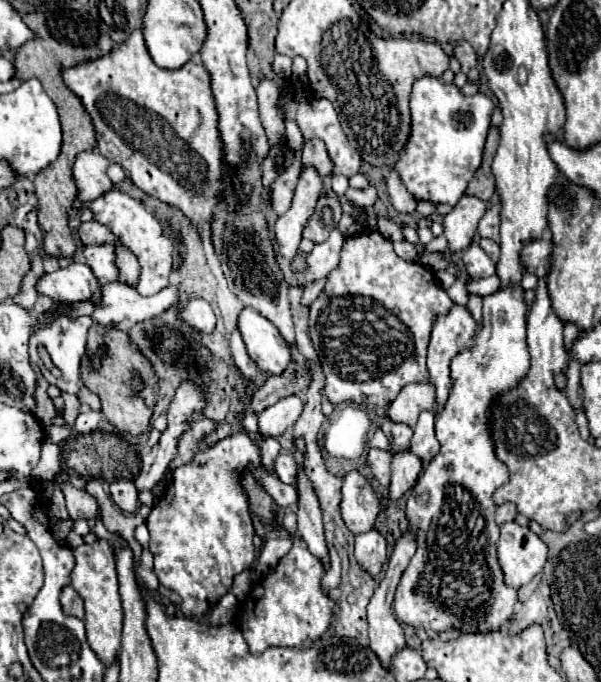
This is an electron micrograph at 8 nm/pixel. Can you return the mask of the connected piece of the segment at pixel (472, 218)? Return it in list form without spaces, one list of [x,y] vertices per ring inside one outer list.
[[[464,195],[458,205],[444,217],[444,235],[448,239],[450,251],[462,251],[472,243],[472,237],[478,229],[478,221],[484,217],[486,209],[486,201],[472,195]]]

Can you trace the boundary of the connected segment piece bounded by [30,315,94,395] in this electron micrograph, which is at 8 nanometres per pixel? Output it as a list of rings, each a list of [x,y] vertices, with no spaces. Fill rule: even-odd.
[[[56,315],[52,319],[52,323],[48,327],[42,327],[42,329],[34,329],[32,337],[30,337],[30,361],[36,363],[44,375],[44,379],[52,385],[56,385],[60,391],[66,391],[66,393],[72,393],[76,395],[78,389],[80,389],[80,359],[84,355],[84,349],[86,349],[86,335],[88,335],[88,329],[92,327],[92,319],[88,317],[68,317],[68,315]],[[38,345],[44,345],[46,351],[50,353],[52,357],[52,363],[54,367],[58,369],[58,375],[46,371],[46,367],[42,365],[42,361],[38,359]]]

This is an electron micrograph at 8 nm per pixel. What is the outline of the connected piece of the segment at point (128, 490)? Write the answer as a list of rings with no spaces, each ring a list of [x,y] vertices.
[[[114,481],[110,483],[110,497],[112,501],[124,511],[124,513],[134,513],[138,509],[138,491],[132,481]]]

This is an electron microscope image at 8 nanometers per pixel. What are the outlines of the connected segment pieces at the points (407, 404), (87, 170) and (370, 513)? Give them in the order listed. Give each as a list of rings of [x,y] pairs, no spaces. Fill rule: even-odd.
[[[410,383],[390,403],[388,417],[396,423],[406,423],[414,427],[418,415],[424,409],[434,409],[434,405],[436,405],[436,391],[432,383]]]
[[[84,151],[76,157],[72,169],[79,200],[93,201],[112,187],[112,181],[106,175],[106,167],[108,167],[108,159],[102,157],[98,151]]]
[[[356,469],[344,477],[340,509],[346,527],[354,535],[370,531],[374,527],[376,517],[380,515],[382,505],[376,487]]]

